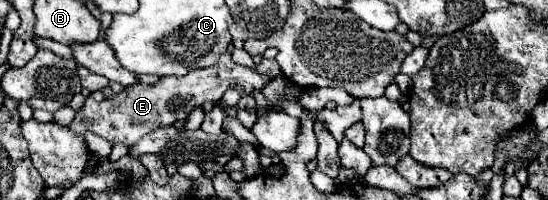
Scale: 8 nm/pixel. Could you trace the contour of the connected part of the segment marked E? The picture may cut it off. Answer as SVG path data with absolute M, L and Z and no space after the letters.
M224 52L214 66L208 66L202 70L190 70L190 74L186 76L164 76L152 86L136 84L130 88L124 88L120 94L114 94L110 86L106 86L104 90L92 92L86 98L86 104L82 106L82 110L76 112L74 120L70 122L70 130L80 136L84 136L86 130L92 130L98 136L110 140L112 144L122 142L126 146L134 146L144 134L150 134L156 128L182 122L188 116L190 108L202 106L206 102L218 102L222 94L234 84L244 86L246 94L252 94L254 88L260 90L268 82L270 80L266 76L254 72L252 68L234 64L232 54Z

